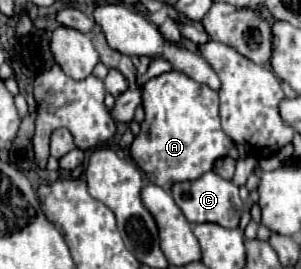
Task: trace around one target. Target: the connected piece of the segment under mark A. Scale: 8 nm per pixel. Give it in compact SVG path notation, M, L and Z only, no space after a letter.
M178 70L150 78L142 86L142 104L146 118L130 146L130 154L146 178L166 192L170 192L174 182L200 178L232 148L232 140L220 128L218 92Z

